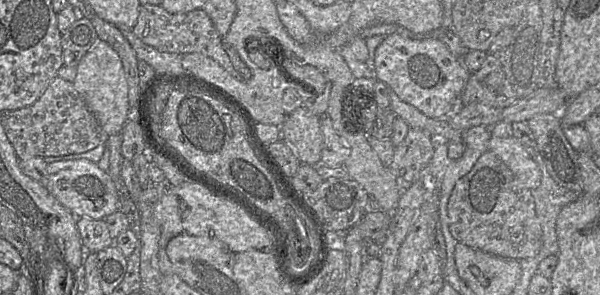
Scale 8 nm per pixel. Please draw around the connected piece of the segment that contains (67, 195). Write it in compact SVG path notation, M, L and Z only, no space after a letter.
M87 159L58 161L47 164L46 189L76 217L105 219L118 210L118 192L108 172Z

